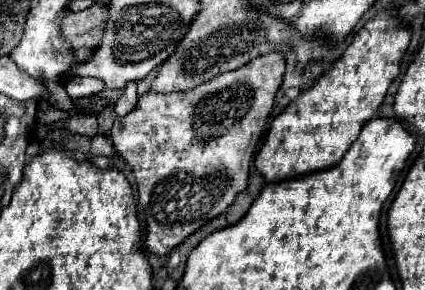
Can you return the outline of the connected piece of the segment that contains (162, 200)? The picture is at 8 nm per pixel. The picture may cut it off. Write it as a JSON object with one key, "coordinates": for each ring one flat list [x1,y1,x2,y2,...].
{"coordinates":[[266,54,234,72,216,76,190,92,146,92,138,98,132,112,114,120,112,144,132,166,138,184,138,202,146,222,146,246,152,254,168,254,200,226,220,216,234,202,234,196,246,188,254,150,268,122,282,76,284,58,278,54]]}

